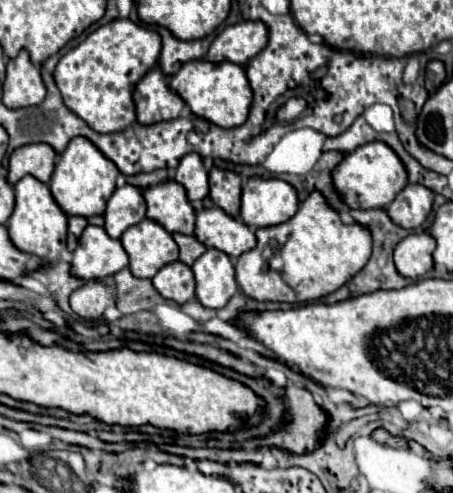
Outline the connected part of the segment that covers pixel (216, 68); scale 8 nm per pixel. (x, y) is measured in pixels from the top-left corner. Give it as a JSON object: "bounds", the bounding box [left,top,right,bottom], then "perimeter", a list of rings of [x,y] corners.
{"bounds":[170,60,252,128],"perimeter":[[[190,60],[172,78],[170,88],[182,96],[190,110],[220,128],[242,126],[248,118],[252,104],[252,88],[246,76],[246,68],[234,62],[208,62]]]}

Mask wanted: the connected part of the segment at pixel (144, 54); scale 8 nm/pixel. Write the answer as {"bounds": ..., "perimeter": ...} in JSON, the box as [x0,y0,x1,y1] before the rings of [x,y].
{"bounds":[54,18,162,134],"perimeter":[[[116,18],[94,30],[84,42],[66,52],[56,66],[54,78],[64,104],[78,114],[92,130],[110,134],[136,122],[134,88],[138,80],[154,68],[162,50],[162,38],[156,30],[140,26],[130,18]]]}

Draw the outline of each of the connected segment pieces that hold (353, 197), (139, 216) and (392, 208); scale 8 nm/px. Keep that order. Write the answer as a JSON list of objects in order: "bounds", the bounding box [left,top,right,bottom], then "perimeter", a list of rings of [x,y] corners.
[{"bounds":[334,142,408,208],"perimeter":[[[370,142],[362,148],[356,148],[354,152],[346,154],[344,160],[334,168],[334,186],[344,196],[346,204],[350,208],[386,208],[394,196],[408,184],[406,168],[402,160],[398,160],[398,154],[382,142]]]},{"bounds":[104,184,146,238],"perimeter":[[[122,184],[114,190],[104,212],[104,228],[112,238],[120,238],[122,232],[146,218],[146,202],[140,188]]]},{"bounds":[386,184,434,228],"perimeter":[[[408,184],[386,208],[390,218],[402,228],[418,228],[428,218],[434,204],[434,192],[422,184]]]}]

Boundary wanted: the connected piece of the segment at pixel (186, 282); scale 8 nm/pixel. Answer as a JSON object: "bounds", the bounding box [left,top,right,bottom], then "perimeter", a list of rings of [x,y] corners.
{"bounds":[152,260,196,304],"perimeter":[[[180,260],[170,262],[164,268],[160,268],[152,280],[158,292],[168,300],[184,304],[190,298],[194,298],[196,282],[194,282],[192,268]]]}

